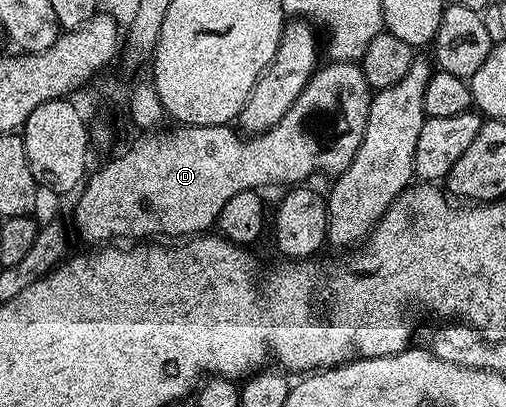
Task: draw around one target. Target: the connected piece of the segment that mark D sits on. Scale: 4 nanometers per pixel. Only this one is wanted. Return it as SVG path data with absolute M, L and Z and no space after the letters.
M358 63L325 64L311 77L305 90L297 94L297 102L293 102L293 106L285 110L285 116L277 122L277 126L269 130L243 135L226 124L189 124L176 127L176 132L156 131L154 134L144 135L147 136L144 140L137 141L128 152L109 161L100 172L92 171L89 179L82 185L78 193L79 201L75 204L75 228L79 231L80 238L87 243L84 245L91 246L96 242L131 242L136 238L198 236L216 227L225 202L229 202L233 194L264 190L270 184L295 186L300 182L310 181L307 179L314 172L324 172L328 178L334 178L345 171L357 154L357 146L361 146L373 92L367 87L363 69Z

